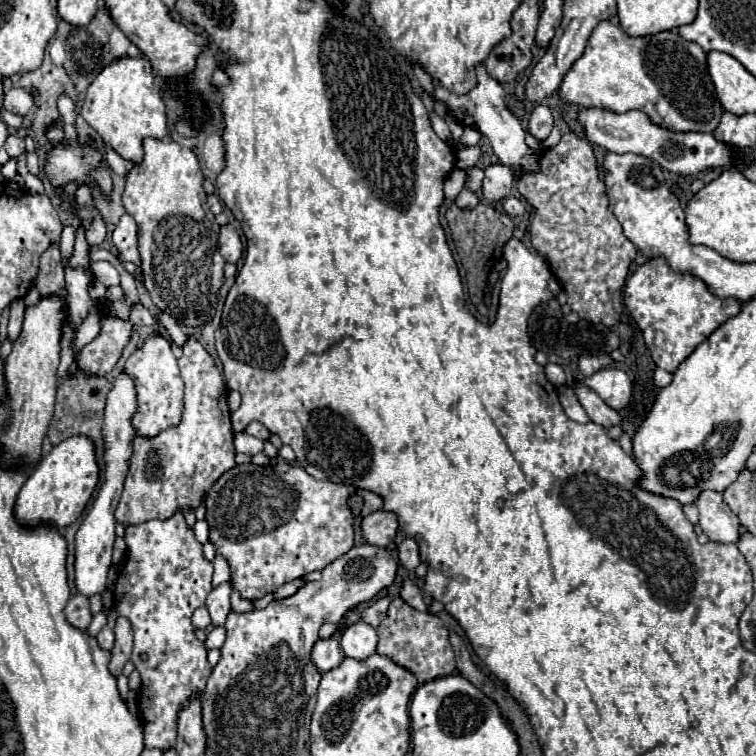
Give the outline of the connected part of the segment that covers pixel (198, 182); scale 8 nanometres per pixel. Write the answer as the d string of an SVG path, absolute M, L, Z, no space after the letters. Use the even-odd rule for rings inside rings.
M148 137L142 141L142 145L144 159L128 171L122 203L126 213L138 223L138 249L142 255L144 287L164 313L170 313L176 321L188 327L200 327L208 323L216 311L218 289L222 285L220 279L224 275L224 259L218 251L220 225L214 221L214 215L206 205L206 191L202 187L204 175L196 155L172 139Z

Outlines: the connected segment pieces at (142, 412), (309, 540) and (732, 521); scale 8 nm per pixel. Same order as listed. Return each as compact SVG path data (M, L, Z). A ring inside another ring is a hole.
M152 333L142 347L138 347L126 361L124 365L124 373L130 375L134 379L136 385L136 399L138 399L138 407L134 413L134 429L138 435L142 437L154 437L160 431L178 425L180 423L180 415L182 415L182 395L184 395L184 383L180 377L180 369L178 369L178 361L172 355L170 349L170 341L160 335L160 333Z
M276 461L274 465L266 465L266 467L256 467L254 463L246 463L246 465L236 465L232 467L230 471L226 471L226 475L222 475L214 487L210 489L208 497L206 497L206 521L208 521L208 527L210 527L210 543L216 547L216 553L222 555L228 565L230 565L230 571L232 571L232 583L234 587L240 591L240 595L244 599L250 599L250 601L256 601L260 597L264 597L266 593L272 593L274 589L278 589L280 585L284 585L284 581L294 581L298 577L304 577L306 573L310 571L322 571L326 565L330 565L334 559L342 557L344 553L348 553L354 545L354 515L350 513L346 501L352 493L358 493L362 499L364 499L364 507L362 507L362 515L368 515L372 511L378 511L382 509L382 497L372 493L372 491L364 491L364 489L354 489L350 485L338 485L338 483L332 483L332 481L320 481L320 479L314 479L312 475L308 475L302 467L296 467L296 465L290 465L286 461Z
M702 491L696 503L700 513L700 527L716 543L736 543L738 541L738 517L726 507L722 493Z

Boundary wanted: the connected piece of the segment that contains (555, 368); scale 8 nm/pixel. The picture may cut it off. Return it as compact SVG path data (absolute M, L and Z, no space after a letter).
M548 363L545 366L545 373L548 380L556 387L560 388L566 382L566 376L563 368L556 363Z

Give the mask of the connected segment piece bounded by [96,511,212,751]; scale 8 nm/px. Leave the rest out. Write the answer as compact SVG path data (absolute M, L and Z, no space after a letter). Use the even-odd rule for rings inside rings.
M178 511L174 517L160 521L152 519L142 525L128 525L124 541L128 545L130 563L126 563L124 571L116 579L114 589L114 607L108 615L108 625L96 635L102 649L112 649L114 645L114 625L120 615L124 615L134 631L134 651L132 651L132 663L140 671L142 687L140 687L140 699L138 699L138 711L142 715L144 725L144 739L146 747L156 749L170 749L176 745L176 721L178 711L188 703L188 699L196 691L204 691L206 679L212 673L212 667L206 661L206 647L202 641L194 635L194 625L190 621L194 609L202 607L206 601L206 595L212 591L212 563L204 559L202 545L196 541L194 531L186 525L184 515Z

